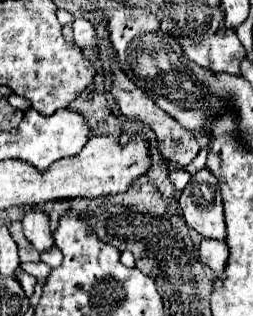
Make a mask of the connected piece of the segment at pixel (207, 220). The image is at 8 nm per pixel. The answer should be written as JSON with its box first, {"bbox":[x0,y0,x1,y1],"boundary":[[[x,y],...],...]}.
{"bbox":[180,170,226,238],"boundary":[[[208,170],[196,172],[182,190],[180,208],[186,224],[204,238],[226,238],[224,206],[218,190],[218,178]]]}

